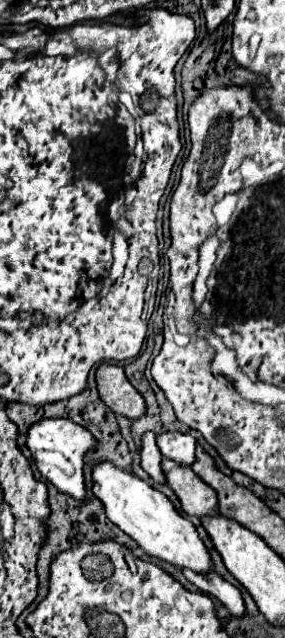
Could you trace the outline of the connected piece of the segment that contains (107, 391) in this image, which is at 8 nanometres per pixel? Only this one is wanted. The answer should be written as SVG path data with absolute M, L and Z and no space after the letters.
M101 363L97 369L97 387L101 399L117 415L125 415L127 419L133 421L147 413L141 393L137 393L135 387L129 383L129 379L123 373L123 367Z

